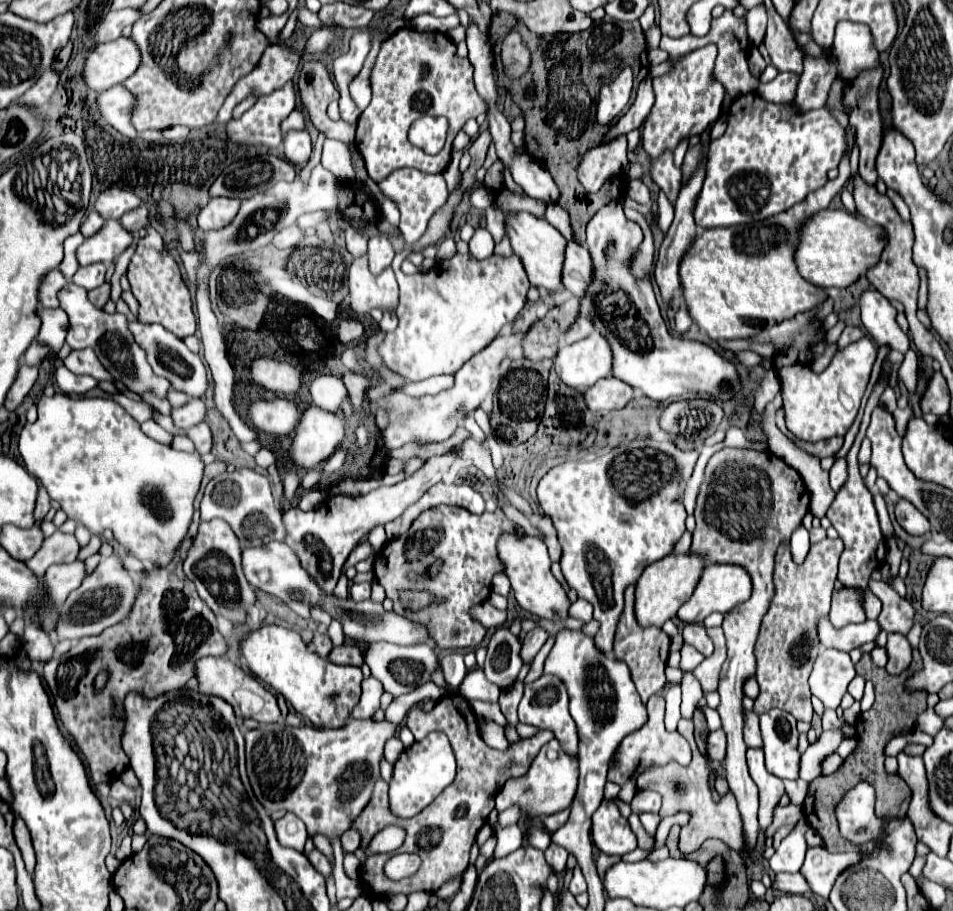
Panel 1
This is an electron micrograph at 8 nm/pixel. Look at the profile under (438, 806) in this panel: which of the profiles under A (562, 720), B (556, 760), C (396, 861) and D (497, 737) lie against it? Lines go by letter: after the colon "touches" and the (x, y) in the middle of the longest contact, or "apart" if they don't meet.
A: touches (549, 731)
B: touches (519, 776)
C: touches (402, 877)
D: touches (491, 746)

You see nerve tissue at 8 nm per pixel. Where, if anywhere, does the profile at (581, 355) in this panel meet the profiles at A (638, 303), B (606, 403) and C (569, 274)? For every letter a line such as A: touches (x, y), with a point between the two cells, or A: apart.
A: touches (609, 347)
B: touches (598, 380)
C: apart

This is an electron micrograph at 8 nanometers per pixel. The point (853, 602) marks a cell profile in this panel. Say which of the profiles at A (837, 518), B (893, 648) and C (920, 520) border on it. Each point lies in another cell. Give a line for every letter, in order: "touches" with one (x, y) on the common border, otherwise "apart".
A: touches (860, 599)
B: apart
C: apart

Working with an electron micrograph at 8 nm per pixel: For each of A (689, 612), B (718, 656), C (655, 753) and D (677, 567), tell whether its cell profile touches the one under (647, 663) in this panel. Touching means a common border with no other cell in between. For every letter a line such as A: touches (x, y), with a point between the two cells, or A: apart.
A: apart
B: apart
C: touches (651, 697)
D: touches (636, 615)

